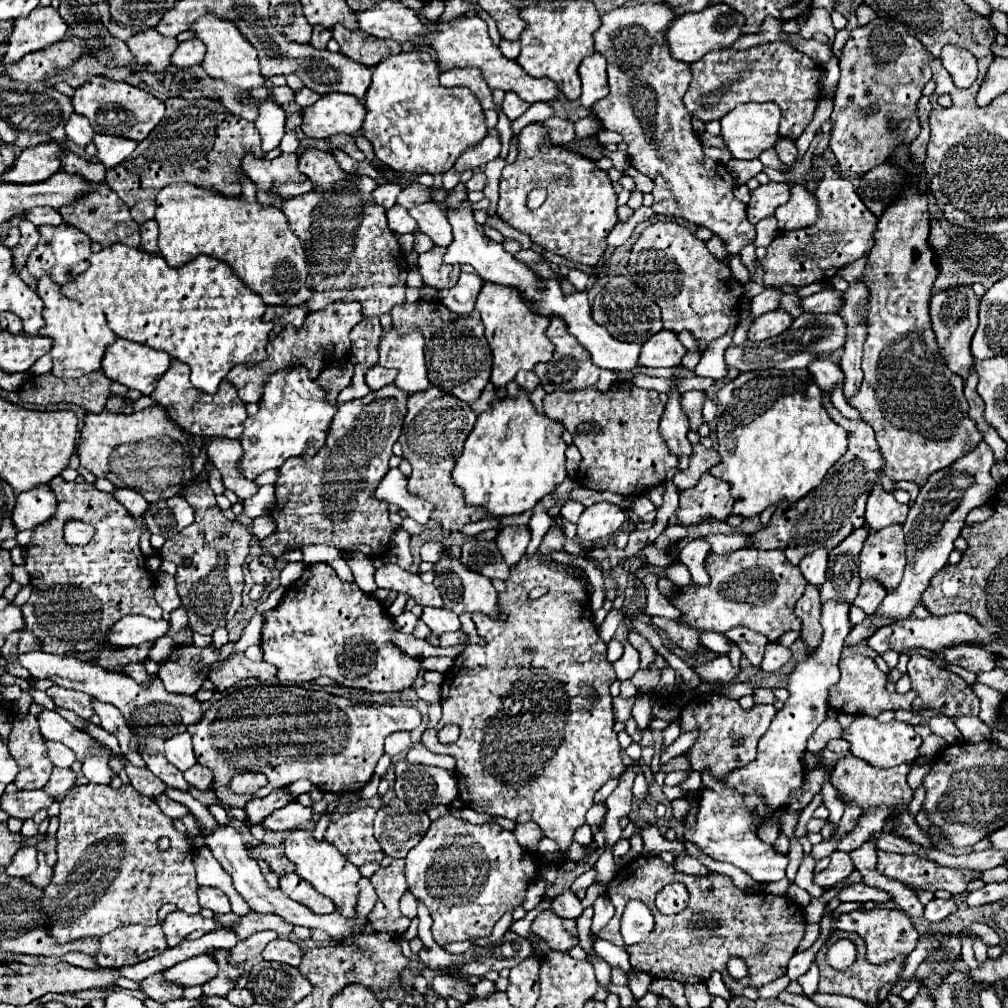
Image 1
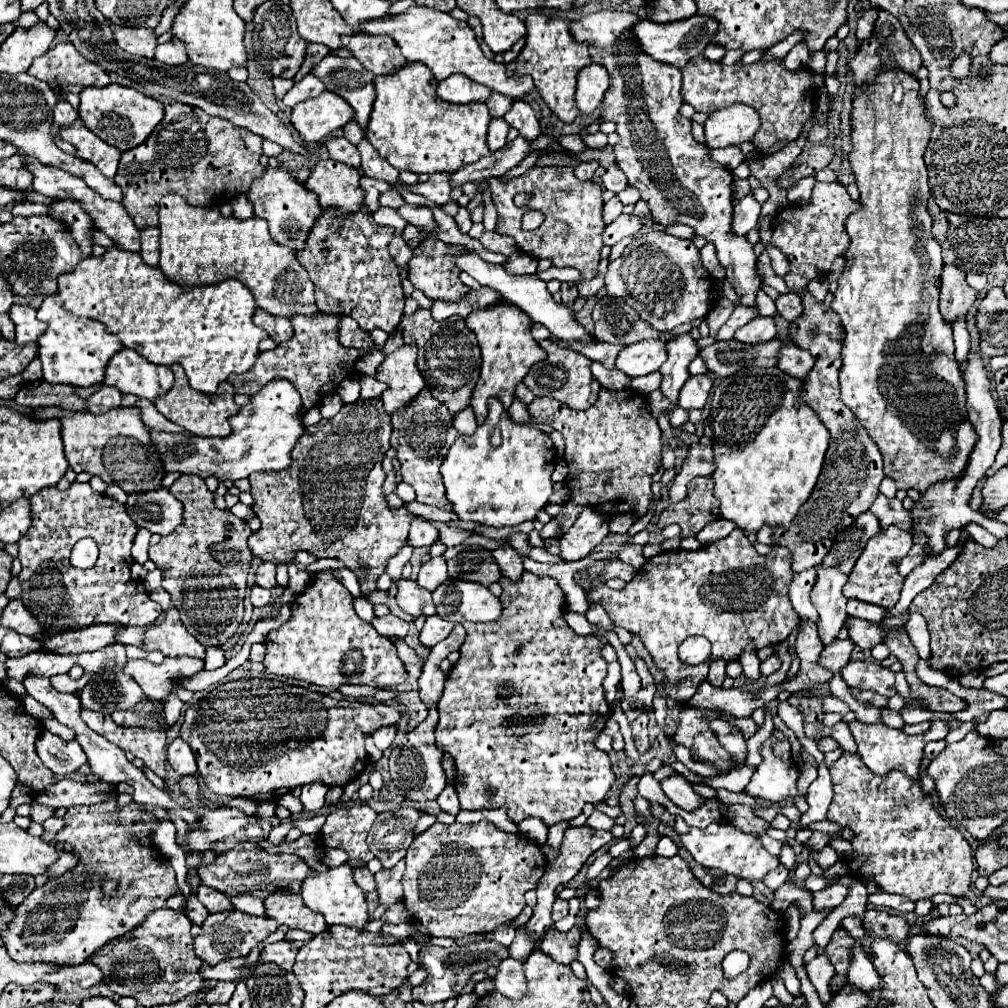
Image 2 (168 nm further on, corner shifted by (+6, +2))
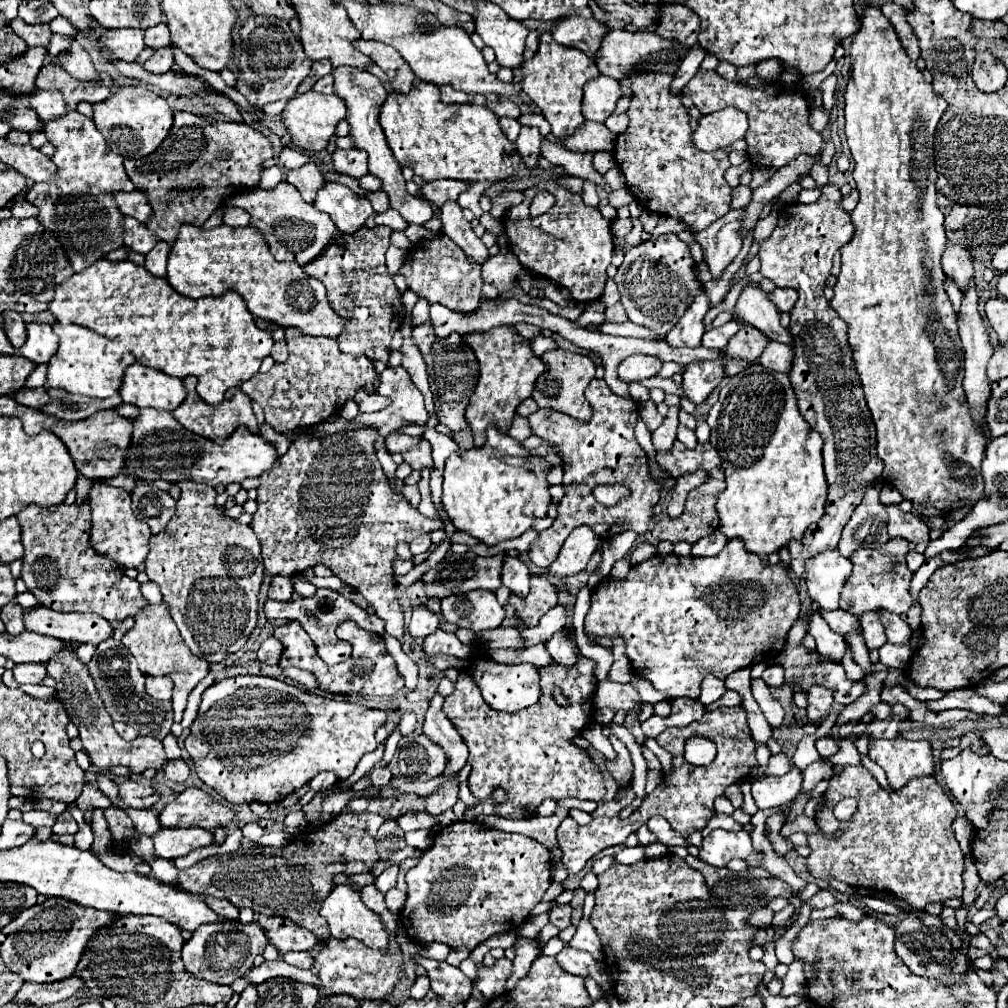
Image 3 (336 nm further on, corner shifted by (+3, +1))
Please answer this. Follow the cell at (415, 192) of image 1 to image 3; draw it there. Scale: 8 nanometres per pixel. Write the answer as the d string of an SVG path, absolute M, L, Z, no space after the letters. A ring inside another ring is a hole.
M383 190L369 192L367 198L369 198L369 202L373 204L373 208L375 208L377 214L379 214L379 212L385 212L385 210L389 208L389 198L387 198L387 194L383 194Z

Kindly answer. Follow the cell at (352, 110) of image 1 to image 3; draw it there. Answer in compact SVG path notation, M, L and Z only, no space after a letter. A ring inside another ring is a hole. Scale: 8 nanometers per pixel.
M305 92L295 98L291 98L283 110L283 122L287 130L291 132L291 140L297 148L307 152L321 152L329 138L335 134L335 128L339 120L345 118L345 102L337 94L319 94L319 92Z

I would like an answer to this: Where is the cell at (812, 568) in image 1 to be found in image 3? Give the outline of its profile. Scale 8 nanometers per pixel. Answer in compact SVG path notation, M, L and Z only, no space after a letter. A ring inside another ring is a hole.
M813 610L809 614L809 634L817 642L817 652L831 656L835 662L841 662L843 652L845 652L845 640L843 636L835 634L827 622L823 622L823 616L819 610Z

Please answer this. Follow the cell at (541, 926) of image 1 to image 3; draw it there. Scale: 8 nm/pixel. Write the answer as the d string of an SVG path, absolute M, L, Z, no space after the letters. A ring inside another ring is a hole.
M565 946L555 958L557 958L559 966L565 972L577 974L577 976L583 976L583 978L585 976L591 976L603 988L603 992L611 988L611 976L605 970L605 964L593 960L589 952L577 950L577 948L571 948L571 946Z

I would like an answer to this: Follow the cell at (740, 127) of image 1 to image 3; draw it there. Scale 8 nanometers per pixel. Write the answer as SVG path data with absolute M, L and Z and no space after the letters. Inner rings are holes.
M723 108L699 120L699 128L693 132L693 144L703 152L727 148L745 136L747 126L747 114L735 108Z

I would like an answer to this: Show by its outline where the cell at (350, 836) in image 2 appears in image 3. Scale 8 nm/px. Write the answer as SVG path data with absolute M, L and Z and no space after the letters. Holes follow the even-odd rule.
M341 812L333 822L321 828L306 828L303 835L293 838L289 850L295 854L276 857L277 850L273 850L273 856L265 857L261 855L263 848L255 846L231 854L209 856L187 870L181 870L179 886L191 894L211 894L215 898L231 900L237 908L251 908L257 914L291 918L295 924L315 932L319 936L319 944L323 944L329 938L329 928L327 922L319 916L319 902L331 892L333 876L337 872L371 872L373 864L379 860L375 834L383 822L385 818L379 814ZM341 856L347 858L345 866L339 862Z

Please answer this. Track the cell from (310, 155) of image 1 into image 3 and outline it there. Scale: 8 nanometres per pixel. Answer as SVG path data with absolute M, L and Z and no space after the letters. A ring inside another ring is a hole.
M327 182L317 192L313 206L329 214L335 226L345 234L353 234L355 230L359 230L373 214L373 206L365 196L357 196L351 188L333 182Z

